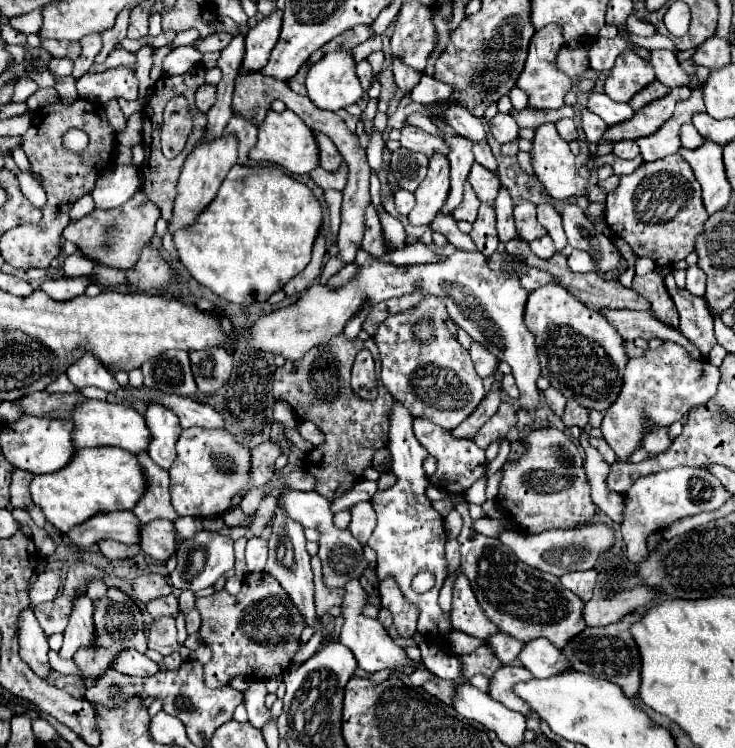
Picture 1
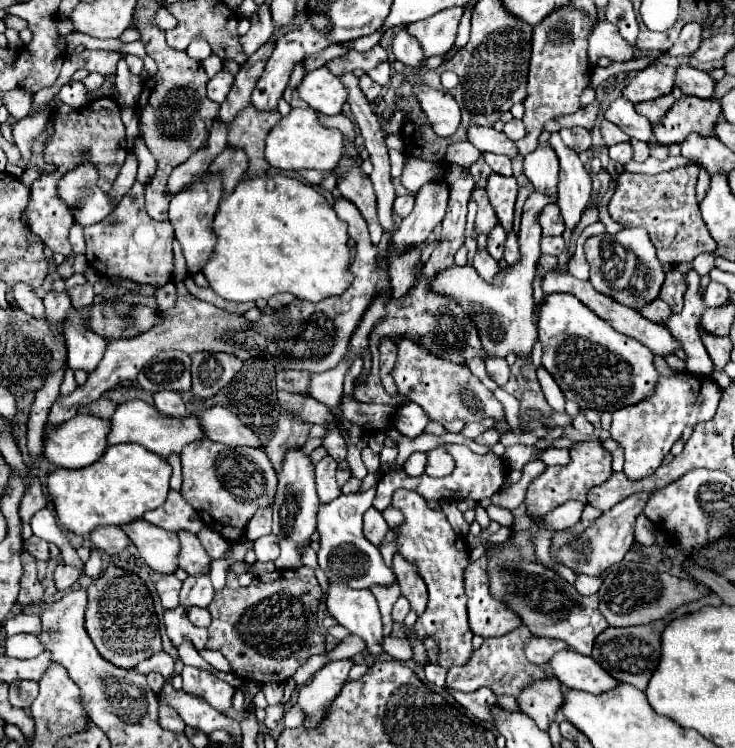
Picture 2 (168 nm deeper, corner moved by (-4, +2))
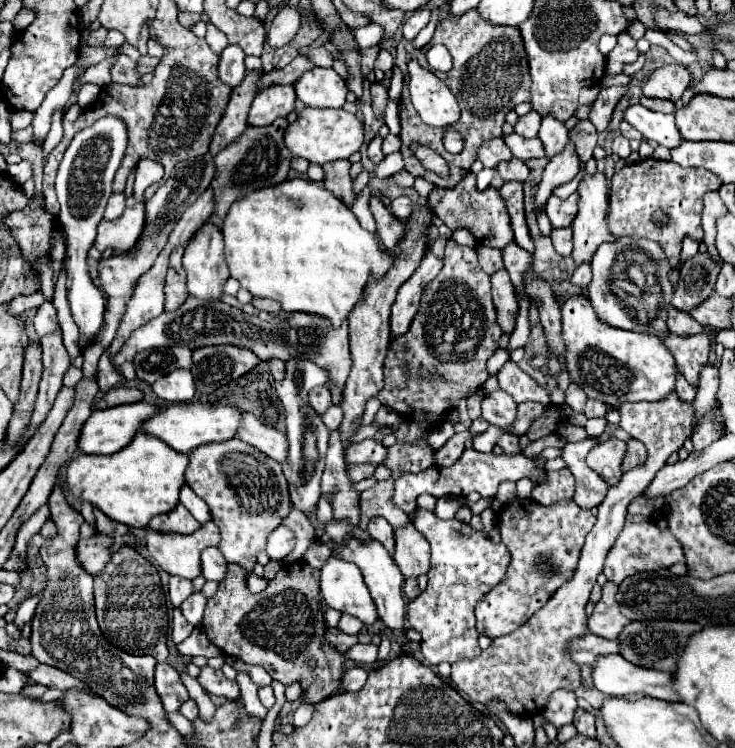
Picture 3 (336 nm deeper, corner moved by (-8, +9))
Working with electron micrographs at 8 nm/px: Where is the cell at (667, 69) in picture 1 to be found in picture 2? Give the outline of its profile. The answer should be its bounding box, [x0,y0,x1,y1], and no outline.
[675,64,715,98]

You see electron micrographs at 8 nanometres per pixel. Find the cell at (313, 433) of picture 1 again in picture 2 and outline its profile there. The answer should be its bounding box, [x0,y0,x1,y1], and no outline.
[323,426,347,462]

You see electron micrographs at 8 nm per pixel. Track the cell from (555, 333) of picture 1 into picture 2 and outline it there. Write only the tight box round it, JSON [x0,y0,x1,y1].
[539,294,659,412]

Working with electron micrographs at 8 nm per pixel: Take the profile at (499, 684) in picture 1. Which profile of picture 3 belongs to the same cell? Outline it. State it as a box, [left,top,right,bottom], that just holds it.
[541,689,577,729]

